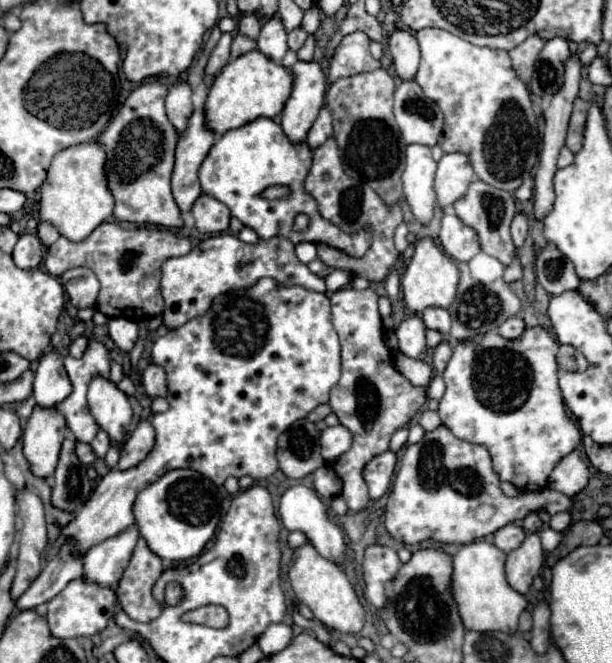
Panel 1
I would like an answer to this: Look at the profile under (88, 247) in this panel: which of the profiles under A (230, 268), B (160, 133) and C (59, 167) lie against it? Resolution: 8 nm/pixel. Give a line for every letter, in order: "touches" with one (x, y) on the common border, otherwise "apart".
A: touches (161, 276)
B: touches (152, 226)
C: touches (88, 235)

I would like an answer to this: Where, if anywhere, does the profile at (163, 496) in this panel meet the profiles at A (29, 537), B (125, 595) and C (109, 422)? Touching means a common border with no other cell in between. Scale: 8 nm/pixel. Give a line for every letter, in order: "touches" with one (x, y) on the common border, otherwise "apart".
A: apart
B: touches (150, 549)
C: apart

